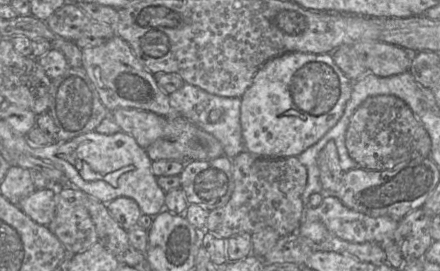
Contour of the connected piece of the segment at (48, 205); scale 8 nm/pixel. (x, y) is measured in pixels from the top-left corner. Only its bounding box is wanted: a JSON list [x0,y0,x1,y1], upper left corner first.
[19,189,56,226]

